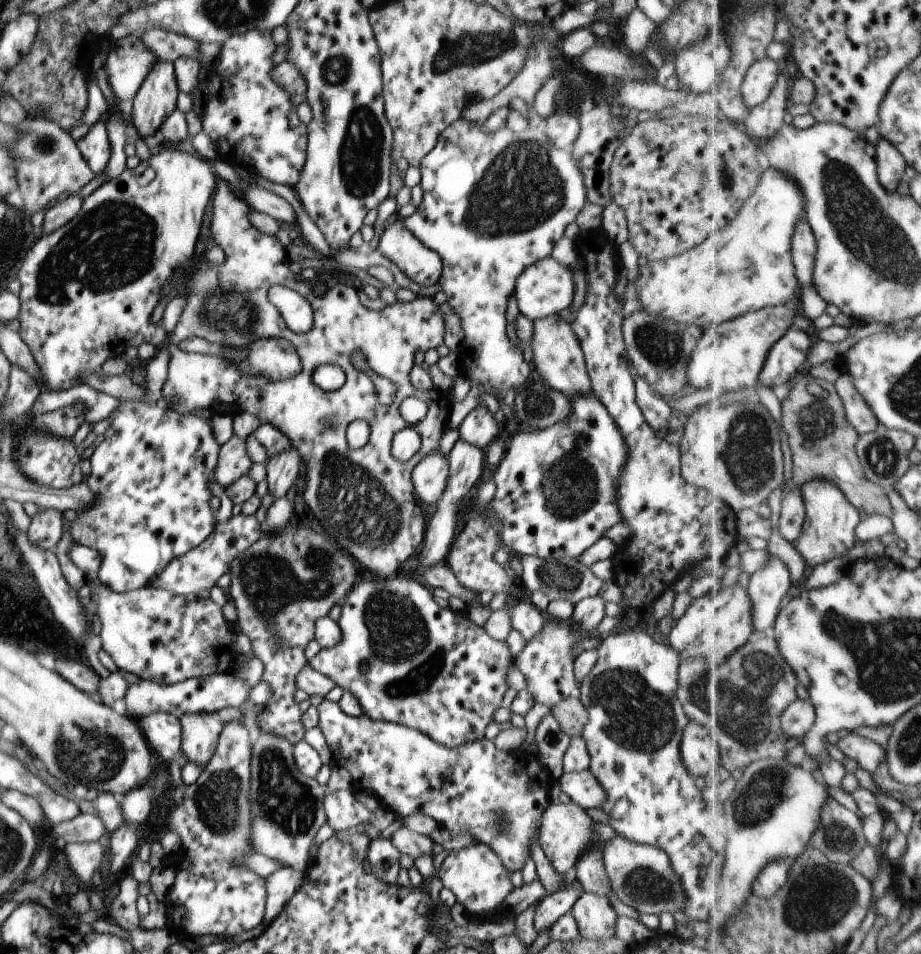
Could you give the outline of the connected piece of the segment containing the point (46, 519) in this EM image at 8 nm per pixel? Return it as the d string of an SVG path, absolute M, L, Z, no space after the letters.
M42 509L31 518L29 543L42 550L54 550L63 533L64 516L56 509Z

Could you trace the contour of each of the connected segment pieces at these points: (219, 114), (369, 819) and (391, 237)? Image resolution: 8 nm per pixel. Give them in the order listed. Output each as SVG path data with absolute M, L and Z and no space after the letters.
M259 30L234 35L223 42L219 57L213 62L211 71L207 74L207 92L204 94L206 102L200 117L202 131L219 146L217 152L219 158L221 154L224 156L234 154L238 156L238 162L242 162L244 166L258 168L254 170L254 174L294 188L306 162L307 124L298 119L297 107L292 106L290 102L292 96L279 87L276 80L271 77L271 70L276 66L272 60L275 46L271 32Z
M336 790L325 792L323 808L326 823L334 831L346 831L358 824L374 824L374 814L367 810L354 796L354 790Z
M404 218L387 223L377 250L391 260L414 284L429 287L438 282L443 264L440 256L426 248L403 225Z

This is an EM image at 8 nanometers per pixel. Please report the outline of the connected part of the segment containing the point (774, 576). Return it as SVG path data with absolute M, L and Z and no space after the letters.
M771 555L761 571L747 578L746 589L754 603L755 630L764 632L770 626L776 626L795 588L788 566L780 558Z

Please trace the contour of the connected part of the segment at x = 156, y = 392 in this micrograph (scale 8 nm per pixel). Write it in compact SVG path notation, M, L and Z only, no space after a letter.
M167 342L146 366L145 396L140 401L119 400L120 407L111 416L112 425L105 432L106 439L95 448L90 458L91 474L87 483L97 494L97 499L92 507L78 513L77 520L71 524L71 535L78 545L102 553L97 578L117 593L150 586L150 579L162 572L171 560L206 540L217 524L209 505L214 495L208 490L207 482L213 481L221 446L216 443L210 419L179 413L162 396L169 358Z

